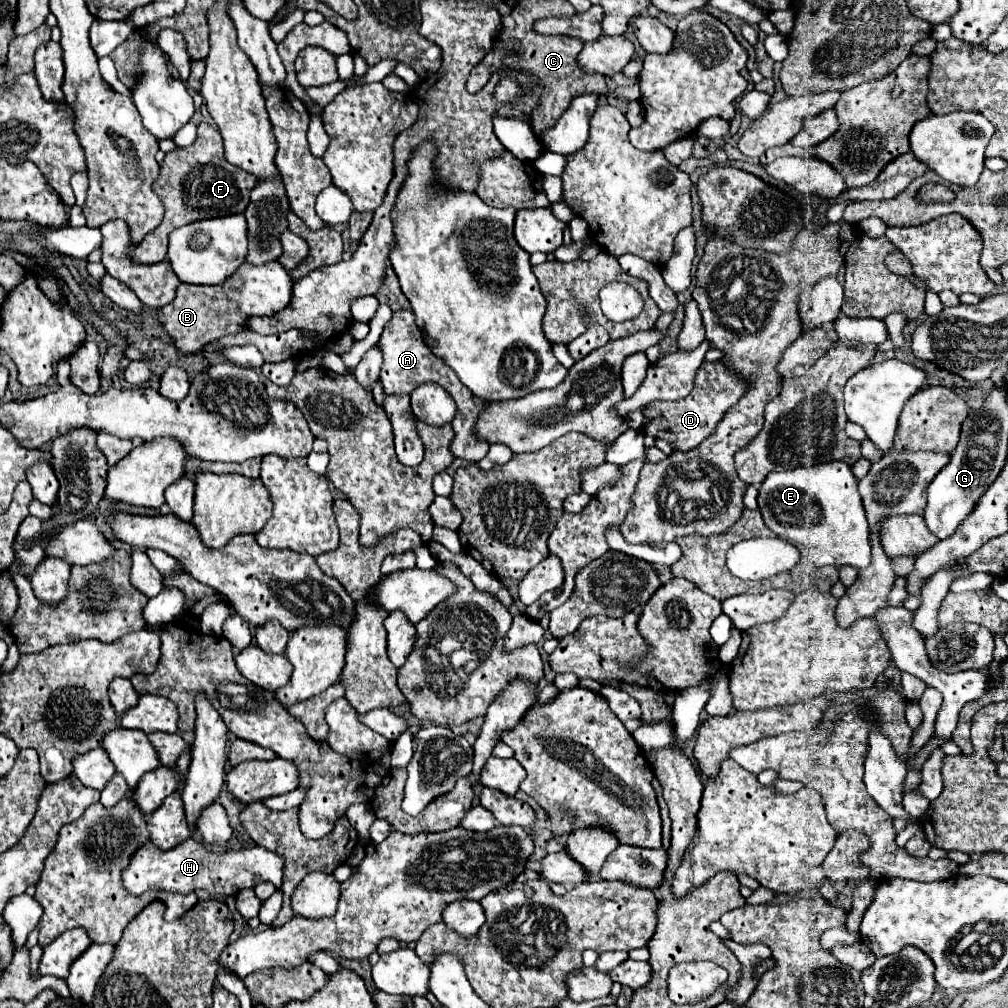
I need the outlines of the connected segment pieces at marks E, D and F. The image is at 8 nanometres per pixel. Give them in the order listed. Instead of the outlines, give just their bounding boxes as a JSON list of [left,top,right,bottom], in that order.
[[758,462,870,566],[642,362,748,450],[132,122,256,264]]

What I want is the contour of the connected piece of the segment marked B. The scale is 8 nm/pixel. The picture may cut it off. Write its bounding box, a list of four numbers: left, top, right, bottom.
[156,262,294,356]

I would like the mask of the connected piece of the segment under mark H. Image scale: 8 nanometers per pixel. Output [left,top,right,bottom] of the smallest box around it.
[122,838,282,896]

